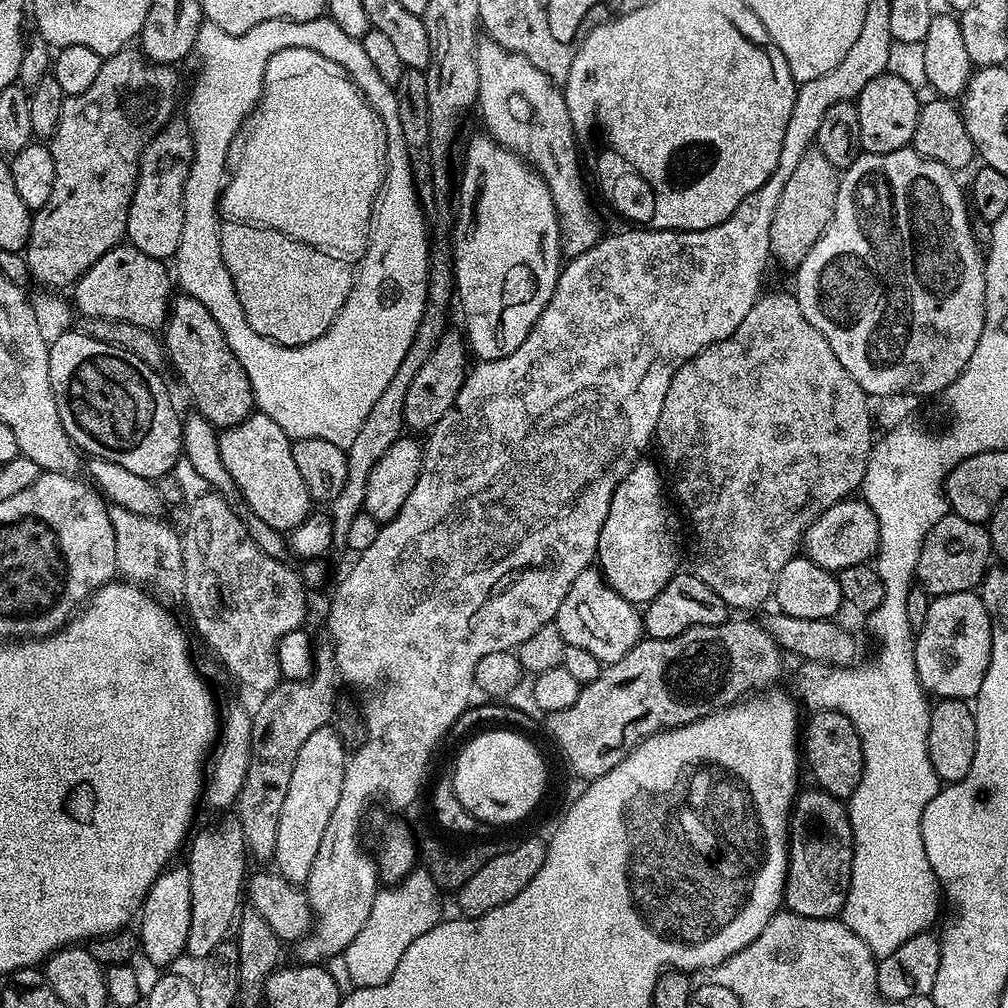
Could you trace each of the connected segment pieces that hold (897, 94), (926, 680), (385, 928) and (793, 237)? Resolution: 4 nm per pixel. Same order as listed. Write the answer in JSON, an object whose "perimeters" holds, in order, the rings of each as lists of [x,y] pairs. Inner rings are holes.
{"perimeters":[[[[887,74],[871,78],[866,88],[854,100],[858,110],[860,147],[864,152],[890,154],[894,150],[911,145],[922,103],[921,97],[916,96],[919,96],[917,89],[902,82],[902,78],[894,78]]],[[[979,591],[948,593],[932,600],[930,610],[926,614],[926,622],[918,629],[916,637],[916,666],[920,669],[920,681],[929,697],[971,701],[982,686],[982,678],[988,669],[991,653],[992,619]]],[[[422,866],[413,868],[411,874],[398,883],[381,887],[377,891],[374,906],[370,906],[370,914],[362,930],[358,930],[354,942],[350,942],[350,946],[346,946],[342,953],[352,988],[382,986],[390,982],[390,974],[394,974],[398,962],[402,962],[402,954],[406,954],[410,942],[414,942],[414,938],[422,938],[422,934],[440,923],[440,896],[442,890]]],[[[812,146],[808,152],[802,155],[799,165],[795,167],[794,174],[787,179],[783,187],[782,198],[778,201],[778,210],[774,210],[774,222],[770,222],[770,256],[775,263],[777,260],[782,267],[795,270],[800,267],[802,258],[806,258],[806,254],[810,254],[810,246],[814,246],[814,242],[818,242],[818,238],[826,230],[826,226],[834,214],[840,177],[841,173],[830,162],[830,158],[826,158],[826,154],[820,152],[819,148]]]]}

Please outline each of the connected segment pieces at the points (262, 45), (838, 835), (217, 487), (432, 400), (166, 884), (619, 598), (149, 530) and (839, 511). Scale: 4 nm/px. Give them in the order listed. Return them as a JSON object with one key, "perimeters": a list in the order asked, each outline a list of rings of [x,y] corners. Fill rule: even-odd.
{"perimeters":[[[[327,14],[298,22],[297,20],[267,20],[258,22],[246,34],[226,34],[226,30],[218,30],[218,26],[207,22],[200,25],[200,33],[196,39],[195,55],[200,55],[200,73],[188,92],[188,113],[186,119],[188,129],[192,132],[194,142],[194,158],[184,183],[182,194],[182,239],[178,241],[178,250],[174,257],[174,280],[179,291],[185,296],[198,298],[206,310],[210,310],[214,322],[218,322],[218,330],[222,330],[222,338],[226,338],[226,346],[238,358],[242,370],[246,370],[246,378],[250,378],[252,399],[255,407],[264,412],[292,440],[302,438],[322,438],[326,442],[334,442],[334,446],[345,450],[354,442],[358,429],[374,402],[382,395],[382,390],[390,386],[390,378],[398,374],[398,366],[402,366],[402,358],[406,358],[406,350],[410,350],[410,342],[414,342],[414,334],[420,325],[424,308],[428,304],[428,250],[430,232],[426,227],[426,215],[420,208],[416,197],[415,182],[411,174],[410,157],[406,152],[405,139],[402,138],[401,121],[398,118],[398,98],[396,89],[391,83],[384,81],[382,73],[376,69],[372,56],[368,53],[367,43],[358,38],[350,38],[350,34],[338,27]],[[287,48],[313,48],[322,58],[330,58],[338,66],[342,66],[345,74],[356,83],[356,88],[367,98],[368,104],[382,118],[382,126],[386,130],[386,174],[384,187],[376,198],[376,207],[372,209],[372,225],[368,231],[368,249],[359,257],[358,267],[354,272],[352,289],[338,310],[338,318],[322,334],[322,338],[314,338],[306,346],[287,348],[276,344],[270,338],[262,338],[250,322],[246,322],[246,314],[242,310],[242,302],[238,302],[238,294],[234,290],[234,278],[230,278],[230,270],[222,262],[222,246],[220,245],[220,226],[222,217],[218,211],[224,185],[228,183],[228,151],[230,142],[236,137],[243,126],[244,119],[256,109],[260,95],[264,89],[266,66],[278,50]]],[[[823,790],[801,791],[792,805],[788,825],[788,873],[784,883],[783,907],[787,911],[804,916],[830,920],[844,911],[848,887],[852,881],[852,827],[845,801]]],[[[192,412],[190,414],[191,415],[189,417],[186,416],[181,423],[183,430],[183,446],[181,451],[183,457],[190,461],[191,465],[195,467],[195,471],[201,475],[208,486],[217,495],[220,495],[227,505],[230,506],[231,510],[234,511],[234,514],[242,520],[248,532],[248,536],[258,545],[258,548],[260,548],[264,554],[268,554],[268,556],[272,556],[274,559],[287,561],[290,556],[290,549],[285,535],[257,518],[257,515],[250,510],[248,503],[242,498],[241,491],[238,490],[236,483],[232,477],[230,477],[230,472],[226,470],[226,466],[223,465],[217,429],[199,413]]],[[[449,330],[444,333],[444,337],[438,342],[438,346],[422,362],[418,374],[414,374],[414,382],[406,390],[406,410],[404,411],[404,427],[421,434],[427,433],[454,406],[454,398],[458,398],[458,390],[462,390],[464,377],[469,371],[468,356],[470,349],[466,343],[465,337],[455,330]]],[[[169,867],[153,882],[138,913],[139,951],[152,964],[172,964],[186,952],[191,926],[190,874],[187,867],[176,867]]],[[[593,566],[582,570],[570,586],[570,594],[562,598],[554,623],[562,634],[567,646],[579,646],[594,654],[601,665],[616,664],[644,636],[642,612],[637,605],[628,601],[623,592],[616,592],[602,575],[601,569]]],[[[109,507],[110,526],[114,526],[116,571],[125,581],[147,590],[165,605],[183,597],[183,546],[181,533],[176,532],[164,518],[134,514],[134,510]]],[[[860,498],[839,500],[830,506],[830,510],[823,512],[804,532],[802,541],[803,555],[833,574],[844,567],[869,563],[879,547],[878,518],[874,518],[874,510]]]]}

